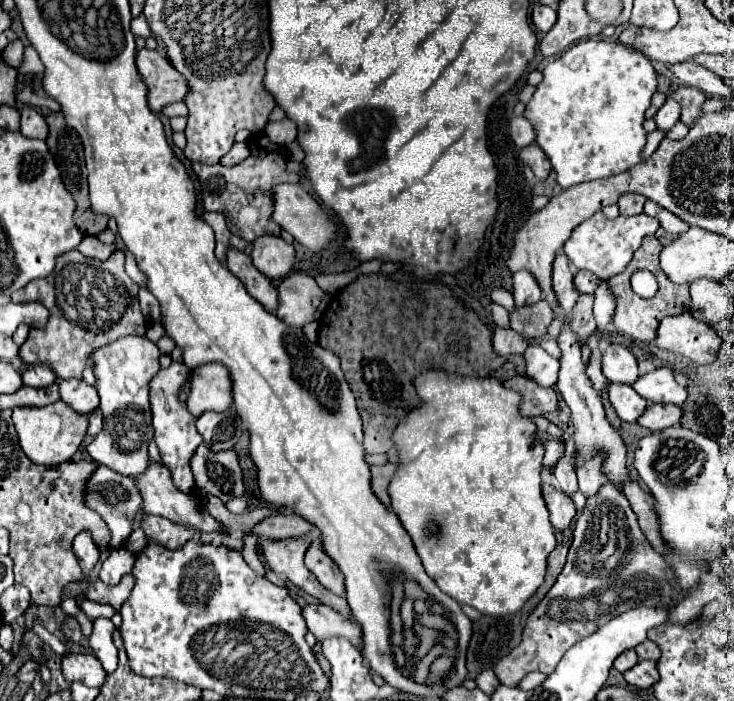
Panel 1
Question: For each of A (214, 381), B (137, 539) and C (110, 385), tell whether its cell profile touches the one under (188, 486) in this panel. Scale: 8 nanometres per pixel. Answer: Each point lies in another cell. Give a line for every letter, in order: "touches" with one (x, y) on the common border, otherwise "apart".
A: touches (189, 411)
B: apart
C: touches (150, 404)

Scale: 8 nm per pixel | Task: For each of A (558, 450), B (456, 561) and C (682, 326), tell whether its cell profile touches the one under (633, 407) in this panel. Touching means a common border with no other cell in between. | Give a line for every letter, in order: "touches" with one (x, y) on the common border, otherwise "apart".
A: apart
B: apart
C: apart

